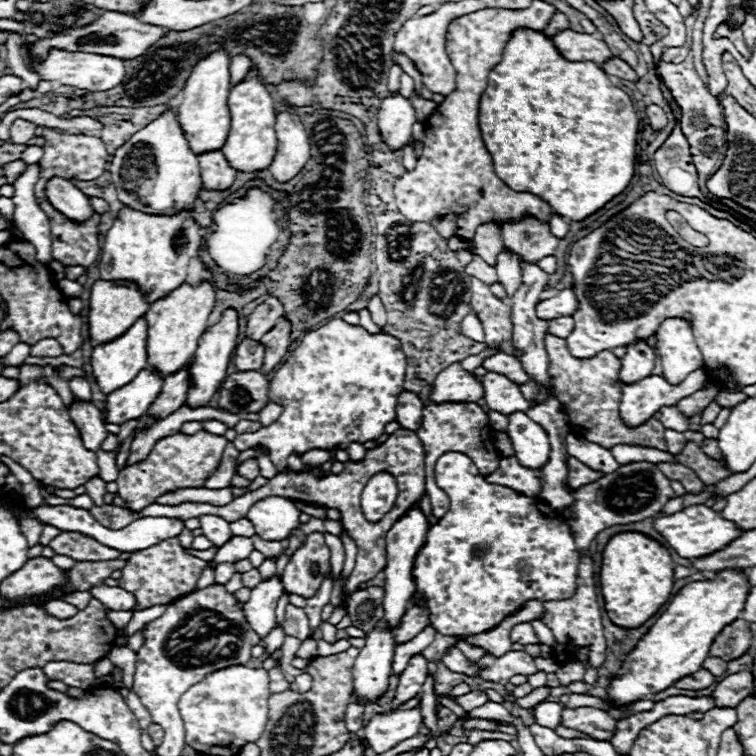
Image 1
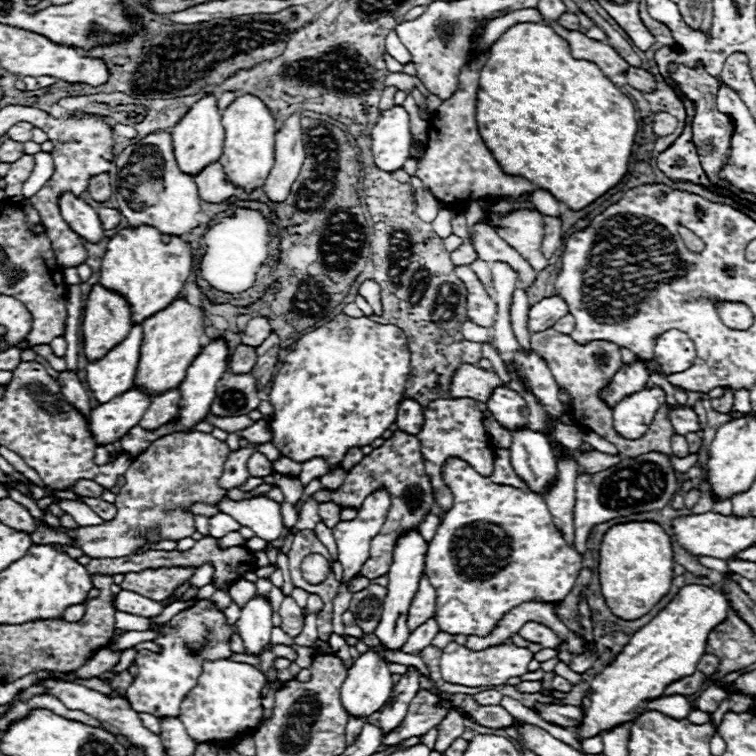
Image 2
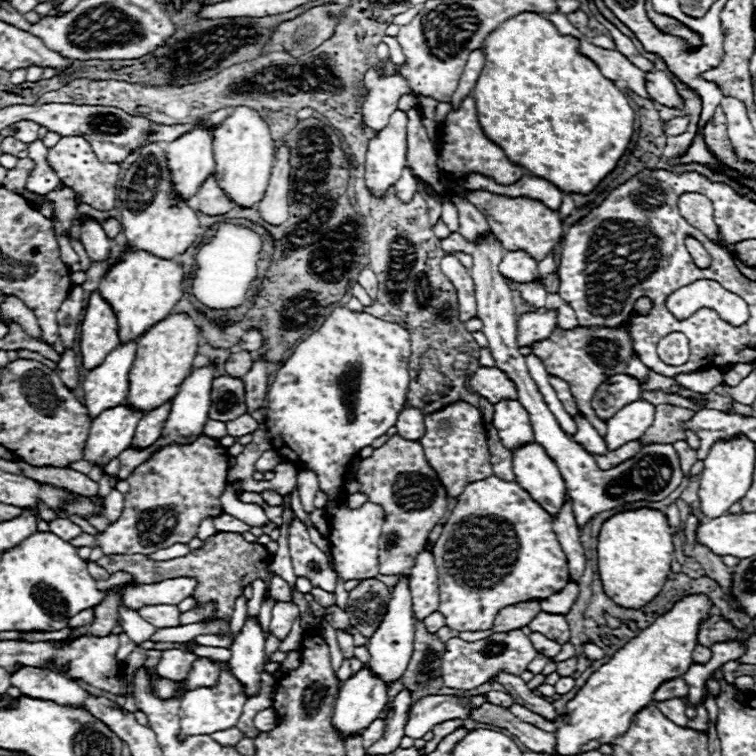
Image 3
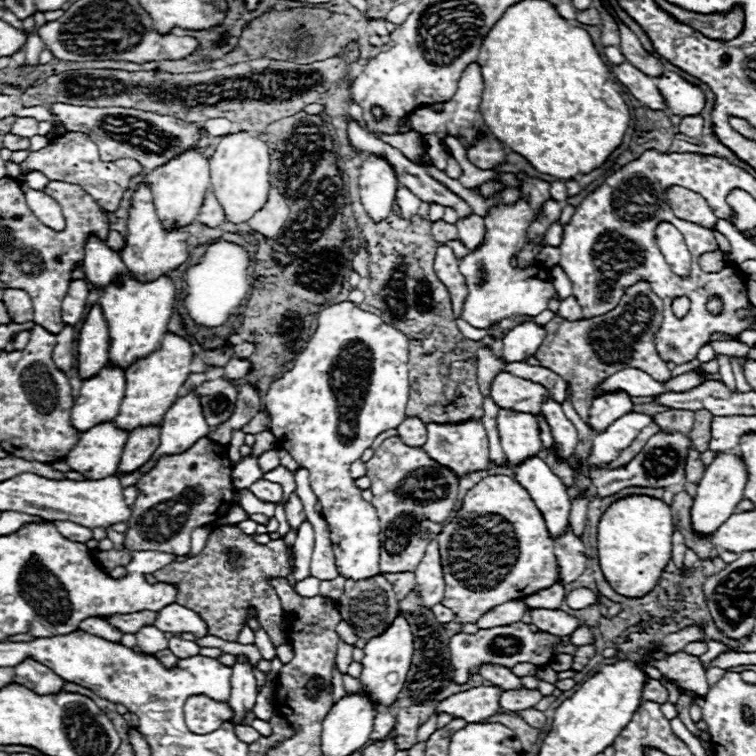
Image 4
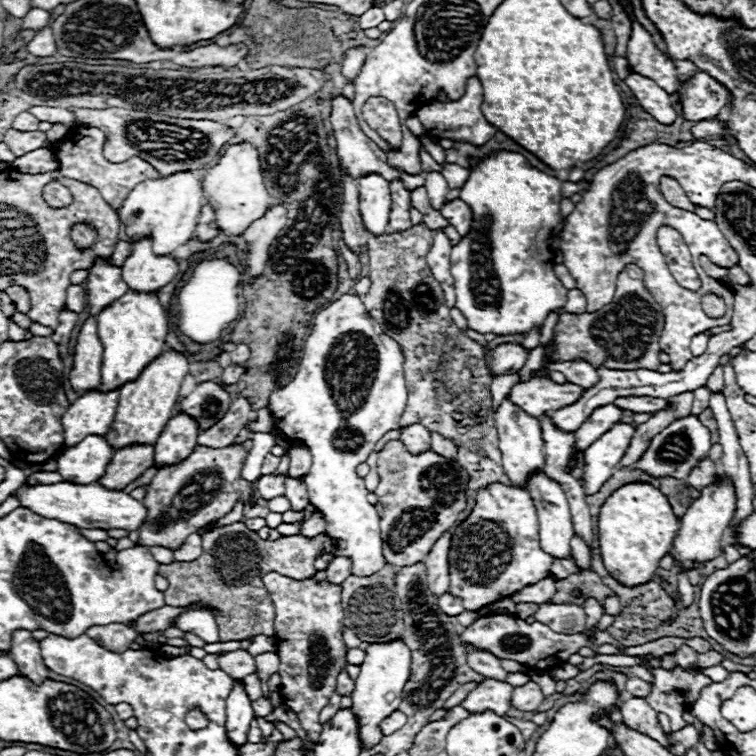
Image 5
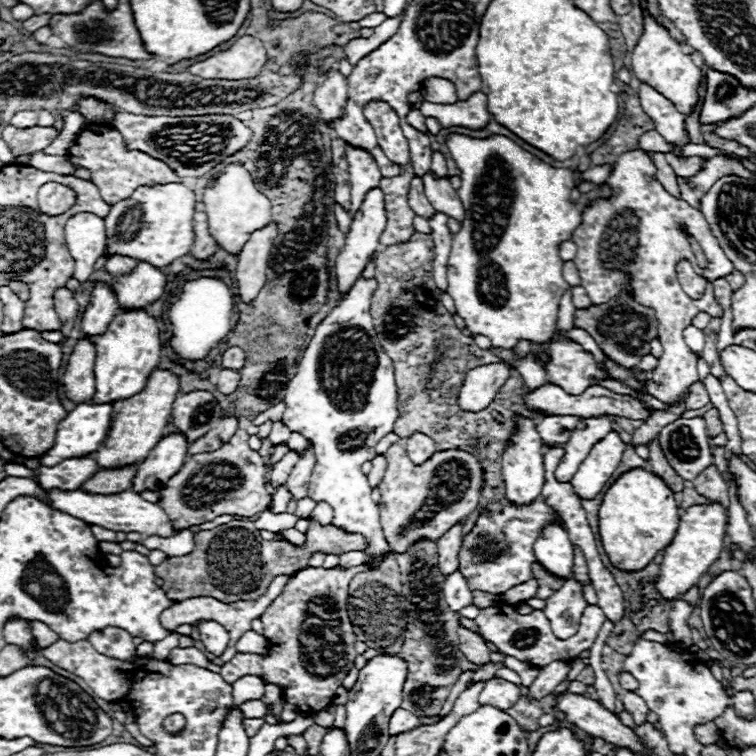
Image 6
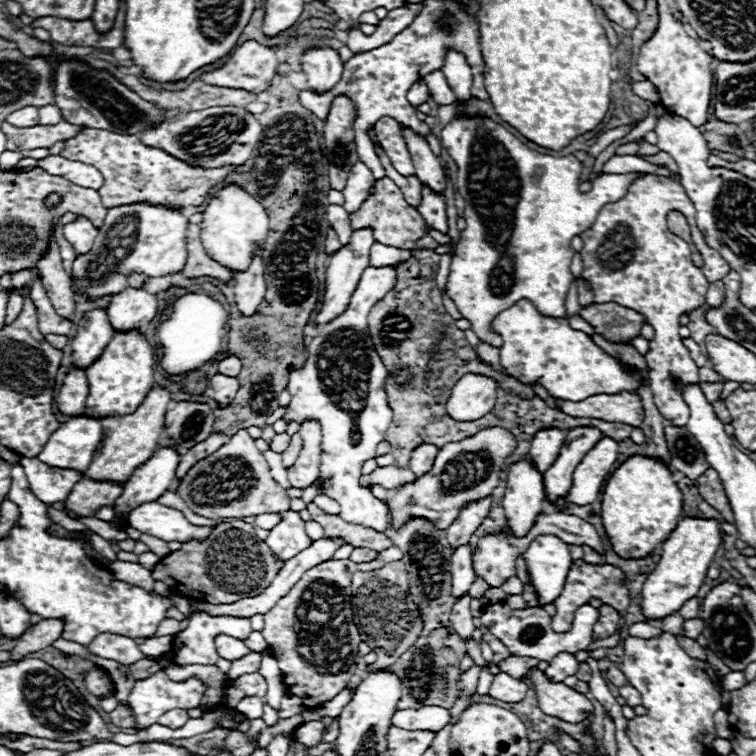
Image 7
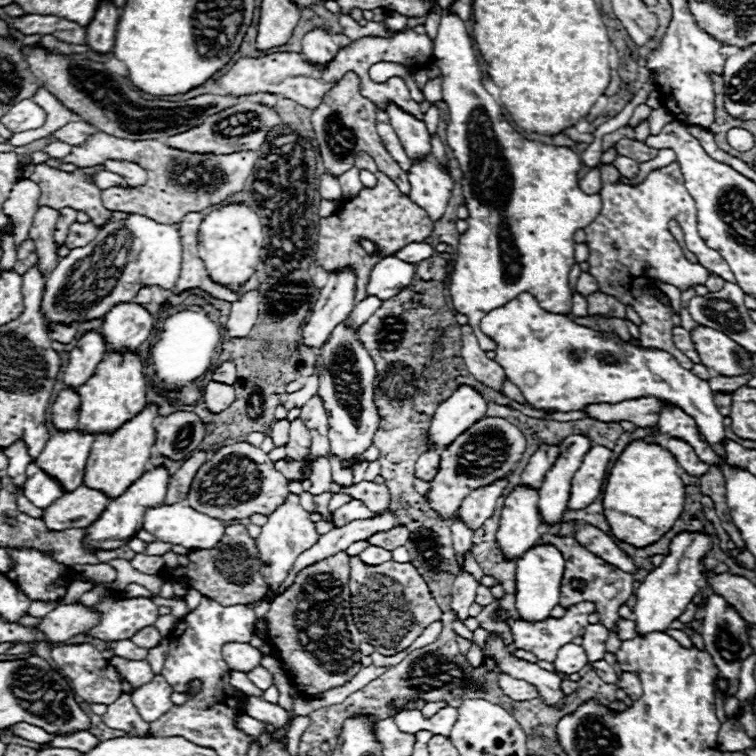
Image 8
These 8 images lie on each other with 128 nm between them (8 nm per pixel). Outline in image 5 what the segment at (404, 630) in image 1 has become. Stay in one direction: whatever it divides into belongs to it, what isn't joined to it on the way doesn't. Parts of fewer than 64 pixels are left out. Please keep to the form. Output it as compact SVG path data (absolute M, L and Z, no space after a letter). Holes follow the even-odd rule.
M444 532L432 550L428 552L424 564L426 564L426 582L430 592L438 598L448 590L448 550L450 550L450 534Z

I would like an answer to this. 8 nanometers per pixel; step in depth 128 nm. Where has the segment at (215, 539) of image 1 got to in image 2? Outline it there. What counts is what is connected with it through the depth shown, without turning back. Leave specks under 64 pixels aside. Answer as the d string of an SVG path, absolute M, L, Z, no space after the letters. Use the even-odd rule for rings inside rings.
M224 512L208 518L208 532L210 532L212 538L222 538L222 536L226 536L228 532L234 532L234 530L238 530L238 528L240 528L240 524L238 524L232 516L228 516L228 514L224 514Z

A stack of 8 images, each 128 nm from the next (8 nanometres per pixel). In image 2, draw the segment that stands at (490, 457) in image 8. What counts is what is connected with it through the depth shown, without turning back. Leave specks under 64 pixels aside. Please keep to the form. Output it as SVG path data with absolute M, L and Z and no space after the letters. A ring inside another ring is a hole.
M396 430L392 434L392 438L388 438L380 448L372 450L368 456L362 458L360 464L356 464L344 484L330 492L330 490L318 490L312 494L312 498L316 502L334 502L338 504L340 508L354 508L354 510L360 510L364 498L374 492L376 488L384 486L390 494L392 494L392 506L388 510L388 518L380 530L380 534L376 534L370 542L370 556L368 560L364 562L364 566L360 568L358 576L364 576L364 578L378 578L378 576L384 576L392 564L392 550L394 550L394 544L396 544L396 538L414 528L414 526L420 526L422 518L434 508L434 496L432 496L432 486L430 486L430 480L424 472L424 458L422 458L422 452L420 452L420 442L416 436L412 434L404 434L400 430Z

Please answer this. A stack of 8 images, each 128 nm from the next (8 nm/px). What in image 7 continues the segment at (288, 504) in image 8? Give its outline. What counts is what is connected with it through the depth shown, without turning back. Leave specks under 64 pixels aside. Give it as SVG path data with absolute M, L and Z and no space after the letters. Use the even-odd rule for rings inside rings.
M284 512L284 520L270 530L270 536L264 540L280 560L288 560L312 544L304 532L304 520L298 512Z

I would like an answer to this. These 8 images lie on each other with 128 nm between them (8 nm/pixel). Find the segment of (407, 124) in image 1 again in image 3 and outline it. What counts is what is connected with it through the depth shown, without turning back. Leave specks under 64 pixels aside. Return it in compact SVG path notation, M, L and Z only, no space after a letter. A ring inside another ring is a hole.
M396 110L378 136L368 142L366 184L376 194L384 194L406 166L406 122L406 112Z

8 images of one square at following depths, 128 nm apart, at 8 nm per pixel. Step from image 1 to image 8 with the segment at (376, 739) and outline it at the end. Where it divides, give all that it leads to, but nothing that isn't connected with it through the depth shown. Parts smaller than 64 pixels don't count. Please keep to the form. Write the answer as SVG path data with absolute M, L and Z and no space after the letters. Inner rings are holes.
M500 674L498 676L498 686L502 688L502 692L512 698L512 700L532 700L532 698L538 698L538 692L532 684L524 682L524 680L516 680L508 674Z

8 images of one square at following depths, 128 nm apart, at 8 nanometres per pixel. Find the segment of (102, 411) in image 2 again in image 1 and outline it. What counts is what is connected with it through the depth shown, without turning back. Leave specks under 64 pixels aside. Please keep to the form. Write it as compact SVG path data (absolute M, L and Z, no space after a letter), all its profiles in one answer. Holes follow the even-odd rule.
M144 368L130 384L108 394L106 422L122 424L130 418L140 418L148 412L150 404L158 398L164 378L154 368Z

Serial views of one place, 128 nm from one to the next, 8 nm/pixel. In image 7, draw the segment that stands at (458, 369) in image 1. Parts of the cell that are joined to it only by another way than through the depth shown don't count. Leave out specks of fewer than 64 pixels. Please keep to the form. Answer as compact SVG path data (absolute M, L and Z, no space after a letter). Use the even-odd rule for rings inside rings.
M596 394L582 402L568 402L554 398L556 406L574 418L600 418L600 420L624 420L624 424L640 426L644 420L644 408L636 394Z

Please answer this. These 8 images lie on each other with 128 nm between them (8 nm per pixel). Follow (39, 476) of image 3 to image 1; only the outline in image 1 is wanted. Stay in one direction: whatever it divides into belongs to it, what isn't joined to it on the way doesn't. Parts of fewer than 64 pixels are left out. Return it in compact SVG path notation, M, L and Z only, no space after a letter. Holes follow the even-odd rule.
M94 476L94 478L88 480L88 484L86 484L86 492L88 492L88 496L94 500L96 506L102 506L102 504L104 504L102 496L106 494L106 482L104 482L102 478Z

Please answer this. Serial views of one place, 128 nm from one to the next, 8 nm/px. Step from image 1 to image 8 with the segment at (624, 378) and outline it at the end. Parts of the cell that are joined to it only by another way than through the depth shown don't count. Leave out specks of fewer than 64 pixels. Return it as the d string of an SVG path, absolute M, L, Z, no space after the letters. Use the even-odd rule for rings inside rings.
M572 434L562 440L560 456L554 462L554 466L546 472L544 482L540 486L540 514L544 522L552 524L562 518L562 512L566 510L570 498L570 480L580 468L590 448L590 438L582 434Z

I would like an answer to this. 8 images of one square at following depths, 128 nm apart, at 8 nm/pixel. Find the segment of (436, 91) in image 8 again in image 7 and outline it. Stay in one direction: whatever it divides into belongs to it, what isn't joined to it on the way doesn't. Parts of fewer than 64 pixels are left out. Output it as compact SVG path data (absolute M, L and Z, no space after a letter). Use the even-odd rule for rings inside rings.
M423 80L414 83L407 94L407 99L412 106L417 108L420 104L425 103L429 98L429 90Z

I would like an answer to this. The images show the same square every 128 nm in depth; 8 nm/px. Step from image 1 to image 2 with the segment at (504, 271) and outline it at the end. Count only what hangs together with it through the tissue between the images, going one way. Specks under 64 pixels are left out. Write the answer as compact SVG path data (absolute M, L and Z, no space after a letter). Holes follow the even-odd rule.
M516 286L514 292L512 292L510 320L512 320L512 330L516 334L516 340L526 350L530 350L530 336L528 336L528 328L526 328L526 324L528 324L528 308L530 308L528 302L530 300L528 300L526 292L520 286Z

